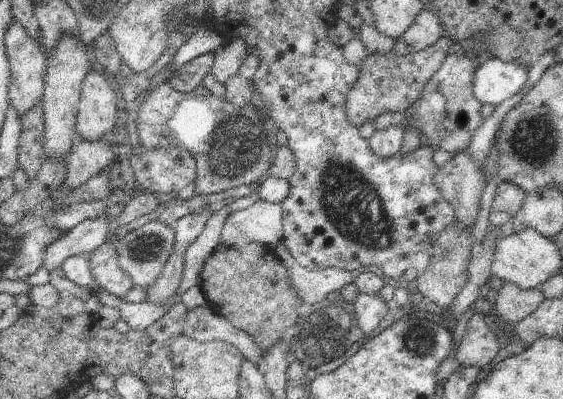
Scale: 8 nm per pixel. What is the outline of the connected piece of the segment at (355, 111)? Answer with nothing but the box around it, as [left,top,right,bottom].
[346,37,452,128]

